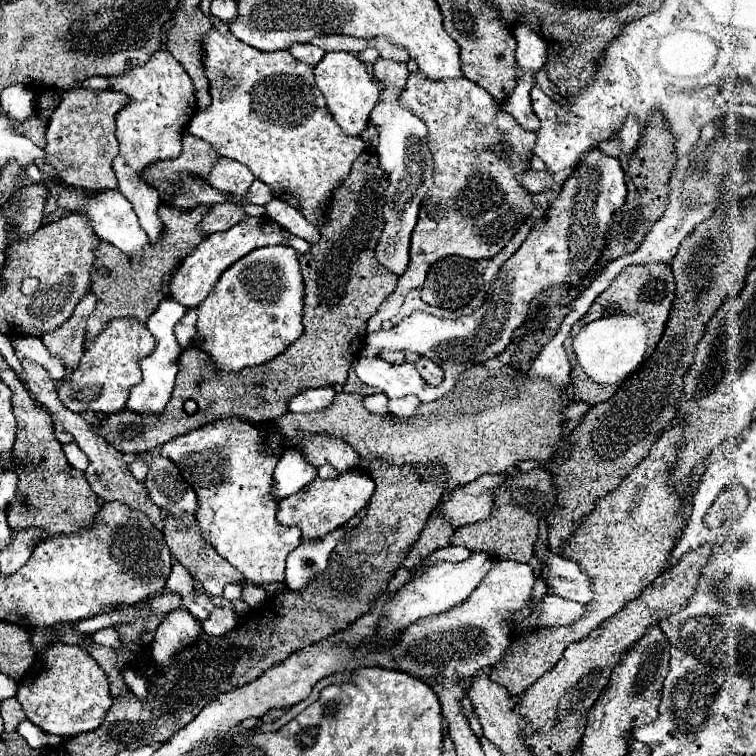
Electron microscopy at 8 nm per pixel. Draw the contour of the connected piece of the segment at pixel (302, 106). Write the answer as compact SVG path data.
M212 28L204 40L204 70L210 78L212 106L198 112L188 132L206 140L220 156L244 162L256 180L268 184L272 194L290 202L316 228L328 222L336 188L348 178L352 162L364 152L362 138L350 138L332 120L324 96L316 90L314 68L296 60L290 52L260 52L236 36L222 36Z

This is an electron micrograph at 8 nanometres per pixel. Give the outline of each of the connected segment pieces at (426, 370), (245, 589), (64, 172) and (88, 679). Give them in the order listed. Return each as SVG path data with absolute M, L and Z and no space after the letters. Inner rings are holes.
M420 356L420 358L414 362L414 366L416 366L416 370L420 372L420 376L422 376L428 384L432 384L432 386L438 386L438 384L442 382L442 378L444 378L442 368L440 368L436 362L432 362L430 358L426 358L426 356Z
M254 584L242 586L242 600L250 606L250 608L258 608L264 600L266 600L266 590Z
M68 90L62 94L62 102L50 118L46 132L46 158L44 162L54 166L60 180L68 186L82 188L86 192L100 192L116 188L116 176L112 160L118 154L118 142L114 136L116 114L130 104L130 96L116 90Z
M62 642L48 644L38 652L32 668L20 680L16 698L30 722L44 732L58 736L76 736L98 728L104 722L108 708L112 708L112 692L106 672L102 672L98 662L88 656L84 648Z

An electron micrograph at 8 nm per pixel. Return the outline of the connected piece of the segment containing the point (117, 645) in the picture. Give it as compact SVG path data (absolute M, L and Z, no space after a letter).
M102 628L102 630L98 630L98 632L92 634L92 640L94 640L96 644L106 646L106 648L112 648L112 650L116 650L116 652L120 652L120 650L124 648L124 644L122 644L120 634L118 634L116 628Z

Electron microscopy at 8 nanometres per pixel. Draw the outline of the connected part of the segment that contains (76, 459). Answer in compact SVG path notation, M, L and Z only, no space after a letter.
M68 442L68 444L64 444L64 454L66 454L68 462L70 462L76 470L86 470L86 466L88 466L88 458L86 458L86 454L78 448L76 442Z

